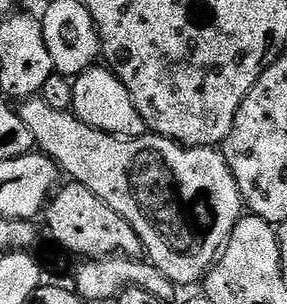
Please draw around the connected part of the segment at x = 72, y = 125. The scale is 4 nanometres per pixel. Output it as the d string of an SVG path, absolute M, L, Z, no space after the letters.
M40 95L30 96L16 105L17 117L31 130L34 145L50 156L70 181L87 186L95 198L103 198L139 234L148 263L158 268L175 286L204 281L205 273L220 253L230 228L243 215L243 201L224 155L216 147L186 148L166 136L146 134L126 138L100 132L87 126L72 111L51 110Z

